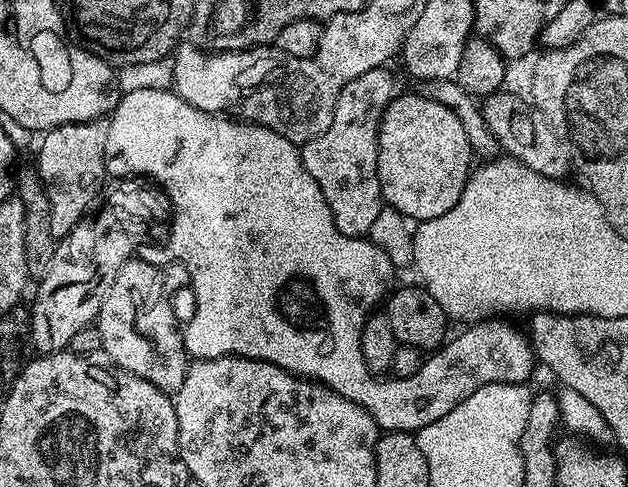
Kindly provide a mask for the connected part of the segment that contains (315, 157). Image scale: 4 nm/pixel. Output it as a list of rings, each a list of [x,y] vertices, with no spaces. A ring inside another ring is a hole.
[[[381,67],[360,74],[360,78],[352,78],[352,82],[340,90],[332,126],[300,148],[302,165],[320,186],[340,234],[369,237],[372,224],[384,207],[378,177],[378,127],[384,110],[396,95],[394,76],[386,71],[390,70]]]

